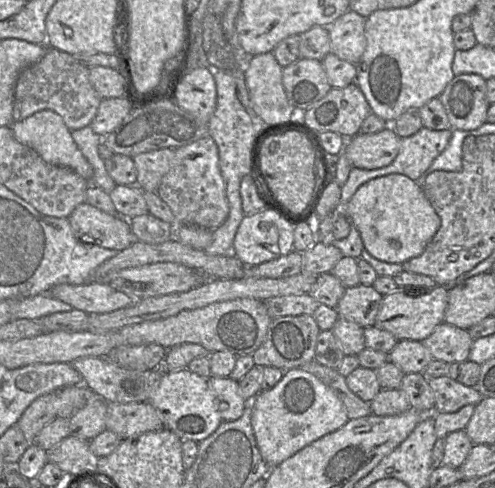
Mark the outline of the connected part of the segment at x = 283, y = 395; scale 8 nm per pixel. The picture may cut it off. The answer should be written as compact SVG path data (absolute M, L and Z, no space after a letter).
M300 368L284 371L281 380L270 390L260 391L250 401L251 425L259 452L274 468L312 442L332 433L349 418L339 397L313 374Z

